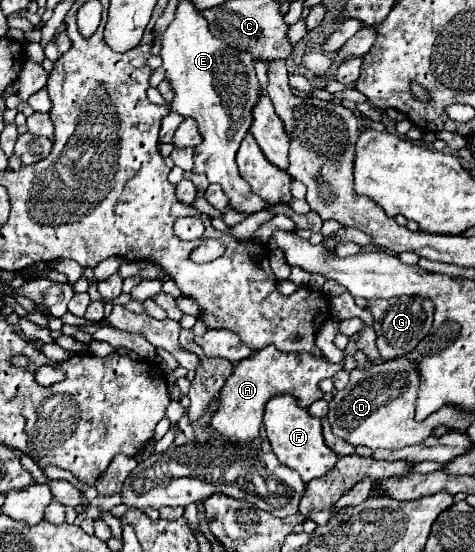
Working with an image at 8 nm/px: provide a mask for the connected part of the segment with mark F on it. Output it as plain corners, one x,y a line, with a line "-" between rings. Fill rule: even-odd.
276,395
274,399
270,399
266,403
264,429
266,429
266,437
272,445
272,451
276,453
278,461
282,465
298,471
300,477
304,479
304,483
326,475
338,461
338,455
332,449
328,449
328,445
324,443
320,419
310,417
308,411
298,407
296,399
290,395

